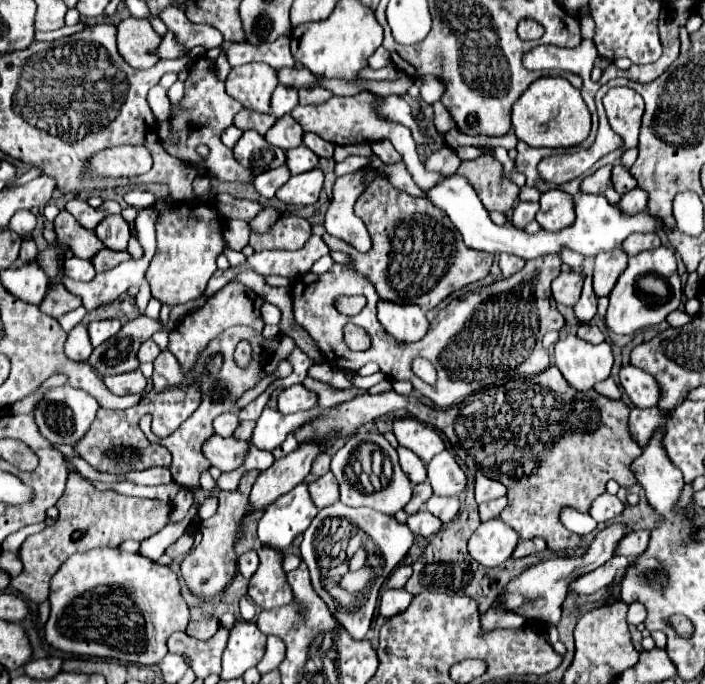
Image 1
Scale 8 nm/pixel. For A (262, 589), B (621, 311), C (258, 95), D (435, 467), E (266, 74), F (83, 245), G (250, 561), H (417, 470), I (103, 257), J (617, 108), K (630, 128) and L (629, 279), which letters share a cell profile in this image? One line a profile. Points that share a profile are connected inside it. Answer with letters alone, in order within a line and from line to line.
A
B L
C E
D
F
G
H
I
J K

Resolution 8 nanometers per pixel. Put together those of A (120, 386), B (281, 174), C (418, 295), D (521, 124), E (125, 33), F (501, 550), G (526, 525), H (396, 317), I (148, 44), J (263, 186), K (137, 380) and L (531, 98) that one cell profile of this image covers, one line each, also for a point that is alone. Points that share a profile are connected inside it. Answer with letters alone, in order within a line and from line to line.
A K
B J
C
D L
E I
F
G
H

